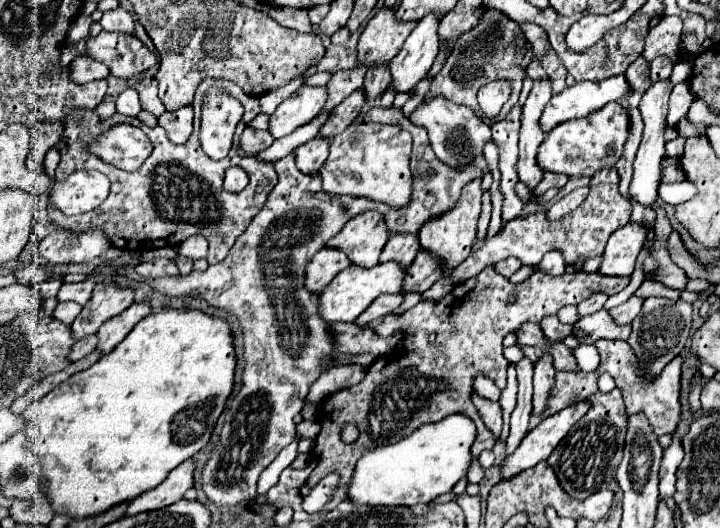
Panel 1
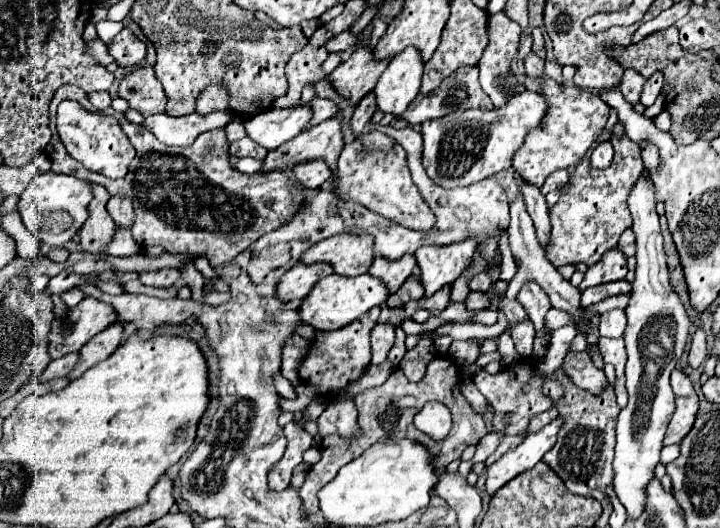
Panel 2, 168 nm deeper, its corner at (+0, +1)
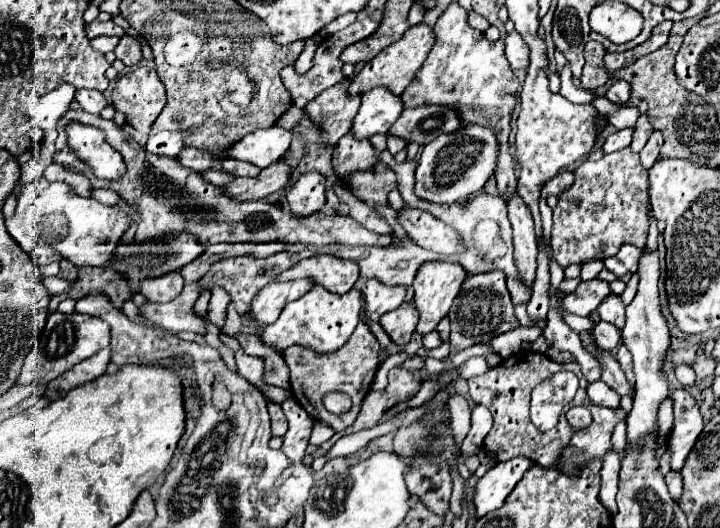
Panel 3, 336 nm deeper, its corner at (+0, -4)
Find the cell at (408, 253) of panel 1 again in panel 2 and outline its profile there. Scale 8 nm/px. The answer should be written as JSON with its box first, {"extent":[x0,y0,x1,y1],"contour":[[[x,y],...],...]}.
{"extent":[369,254,417,292],"contour":[[[409,254],[401,260],[389,260],[389,258],[375,258],[373,266],[369,268],[369,274],[381,278],[383,282],[387,282],[391,292],[397,292],[401,288],[401,284],[411,276],[413,266],[417,264],[415,256]]]}

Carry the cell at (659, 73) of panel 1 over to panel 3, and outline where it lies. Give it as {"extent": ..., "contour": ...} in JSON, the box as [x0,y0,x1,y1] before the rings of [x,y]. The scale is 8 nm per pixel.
{"extent":[631,117,653,153],"contour":[[[639,117],[637,123],[635,123],[635,129],[633,129],[631,149],[633,149],[635,153],[639,153],[639,151],[645,147],[645,143],[647,143],[647,139],[649,139],[651,133],[653,133],[653,129],[651,129],[651,125],[647,123],[647,117]]]}

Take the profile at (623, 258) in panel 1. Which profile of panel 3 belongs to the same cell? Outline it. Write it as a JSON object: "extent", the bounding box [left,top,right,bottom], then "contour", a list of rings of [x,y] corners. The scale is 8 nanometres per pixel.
{"extent":[563,279,609,317],"contour":[[[591,279],[591,281],[581,281],[579,287],[563,297],[563,311],[587,317],[591,311],[597,309],[597,305],[609,295],[609,283]]]}

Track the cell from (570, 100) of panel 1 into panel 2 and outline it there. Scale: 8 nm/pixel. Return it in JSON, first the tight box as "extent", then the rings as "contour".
{"extent":[421,92,549,188],"contour":[[[523,92],[507,102],[501,110],[457,110],[445,118],[435,118],[421,124],[423,134],[423,166],[435,184],[443,188],[467,186],[511,166],[515,152],[525,142],[525,134],[541,126],[545,110],[549,110],[541,92]]]}

